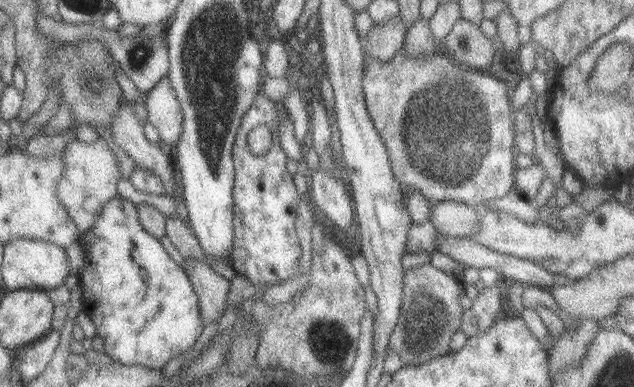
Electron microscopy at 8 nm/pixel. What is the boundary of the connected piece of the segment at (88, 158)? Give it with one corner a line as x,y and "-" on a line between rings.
71,139
63,150
63,171
59,175
56,186
56,195
59,204
67,212
71,222
77,226
77,241
84,241
88,230
101,209
111,200
118,196
117,182
121,177
115,152
109,147
105,139
85,143

